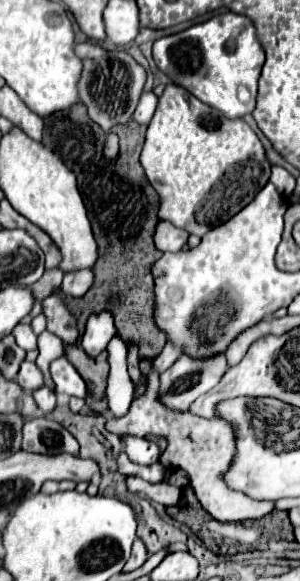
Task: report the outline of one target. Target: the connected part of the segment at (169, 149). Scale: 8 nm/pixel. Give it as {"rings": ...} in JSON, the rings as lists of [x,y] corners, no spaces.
{"rings":[[[166,85],[148,125],[140,161],[160,195],[158,217],[182,229],[196,215],[190,229],[198,237],[242,211],[270,179],[270,163],[264,161],[256,133],[242,119],[226,119],[178,85]]]}

